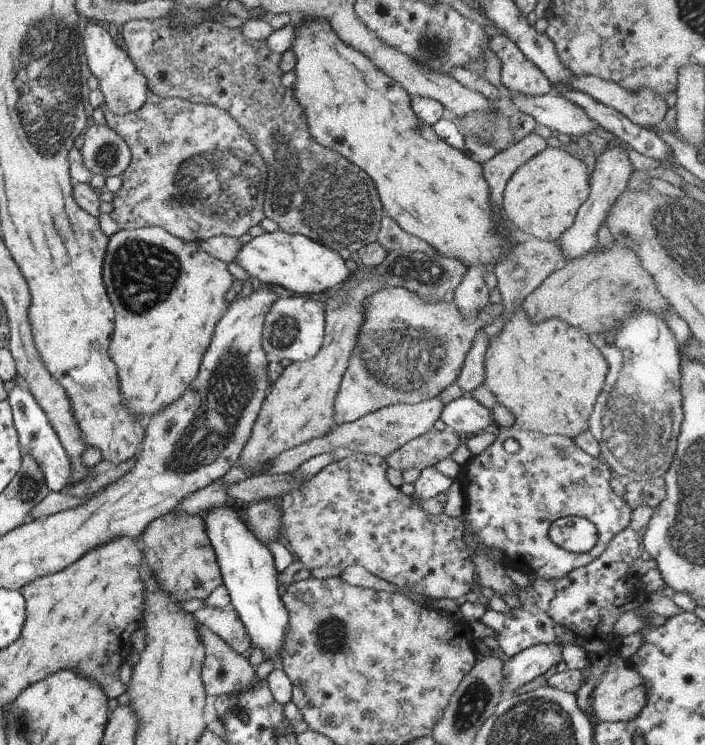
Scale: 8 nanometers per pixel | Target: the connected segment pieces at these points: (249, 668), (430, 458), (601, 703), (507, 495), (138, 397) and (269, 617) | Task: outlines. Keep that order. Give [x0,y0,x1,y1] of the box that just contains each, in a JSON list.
[[197,624,255,694],[385,427,463,471],[589,652,645,722],[456,425,631,580],[101,227,236,419],[202,503,287,665]]

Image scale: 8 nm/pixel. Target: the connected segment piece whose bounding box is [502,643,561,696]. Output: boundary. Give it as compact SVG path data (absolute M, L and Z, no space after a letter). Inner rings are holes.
M535 645L523 649L503 662L503 695L510 695L523 684L543 674L560 660L560 645Z

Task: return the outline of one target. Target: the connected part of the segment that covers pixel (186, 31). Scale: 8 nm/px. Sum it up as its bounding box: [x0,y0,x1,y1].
[117,17,383,260]

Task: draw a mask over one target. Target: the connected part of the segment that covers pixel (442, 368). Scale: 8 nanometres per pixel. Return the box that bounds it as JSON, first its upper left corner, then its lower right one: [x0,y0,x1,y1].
[332,287,475,429]

